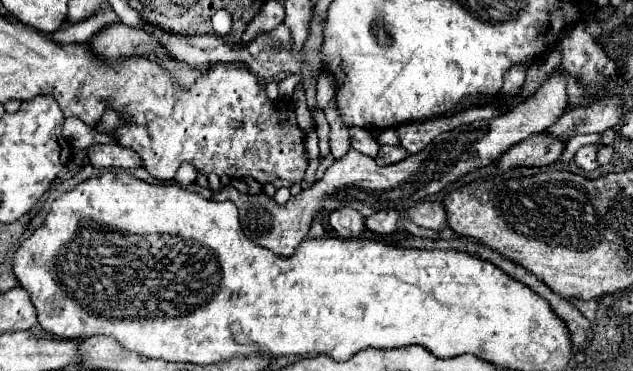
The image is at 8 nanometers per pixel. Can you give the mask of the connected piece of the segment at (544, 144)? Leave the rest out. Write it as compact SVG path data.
M532 135L516 145L512 145L500 159L498 167L502 171L518 169L518 167L542 167L558 161L562 155L566 143L560 143L558 139L552 139L548 135Z

